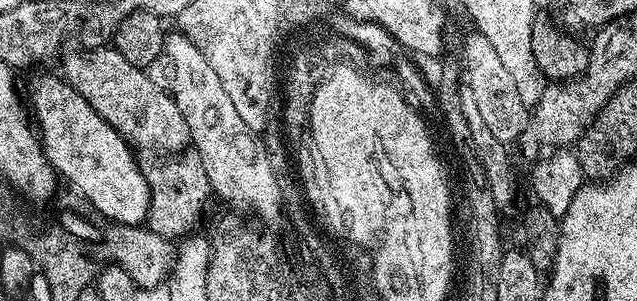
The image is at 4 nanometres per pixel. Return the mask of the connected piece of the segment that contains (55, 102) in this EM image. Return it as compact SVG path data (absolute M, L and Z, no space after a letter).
M38 75L29 84L26 98L38 123L40 147L56 169L57 175L61 179L68 178L69 184L102 217L109 218L109 223L122 226L147 223L152 199L148 180L145 171L140 171L140 166L136 163L137 155L133 147L125 142L124 137L110 128L110 124L106 124L106 120L102 120L102 116L98 116L98 112L94 112L94 108L90 108L84 97L63 77Z

